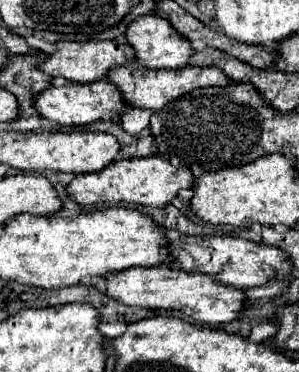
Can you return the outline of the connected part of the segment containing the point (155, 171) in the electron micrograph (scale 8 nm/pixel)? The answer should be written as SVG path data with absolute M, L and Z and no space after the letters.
M131 157L131 159L119 159L109 163L105 169L87 173L87 175L77 175L69 185L67 185L67 195L79 203L79 205L107 205L107 203L137 203L145 207L163 207L167 205L179 189L191 189L193 185L193 175L185 167L173 167L167 159L163 157Z

